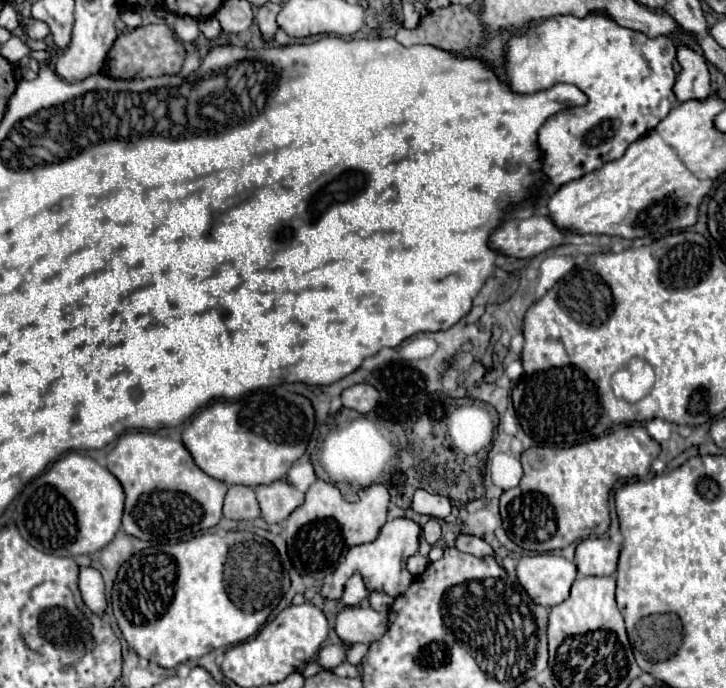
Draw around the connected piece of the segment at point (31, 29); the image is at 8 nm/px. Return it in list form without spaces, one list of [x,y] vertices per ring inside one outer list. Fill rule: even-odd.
[[[34,18],[22,20],[20,26],[22,26],[22,28],[26,30],[26,34],[28,34],[30,38],[34,38],[34,40],[44,40],[44,38],[50,34],[50,28],[48,28],[44,22],[34,20]]]

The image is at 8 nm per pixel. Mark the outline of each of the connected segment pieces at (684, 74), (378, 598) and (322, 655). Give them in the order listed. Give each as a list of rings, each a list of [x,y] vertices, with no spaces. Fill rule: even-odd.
[[[686,44],[678,46],[678,62],[682,66],[682,72],[678,74],[674,92],[678,102],[698,98],[704,100],[710,94],[710,74],[706,66],[706,58],[692,50]]]
[[[370,592],[368,596],[368,604],[370,608],[374,608],[376,612],[388,612],[388,608],[392,606],[392,596],[384,594],[384,592]]]
[[[328,645],[320,648],[318,652],[318,666],[324,670],[332,670],[338,664],[342,664],[346,660],[346,648],[341,645]]]

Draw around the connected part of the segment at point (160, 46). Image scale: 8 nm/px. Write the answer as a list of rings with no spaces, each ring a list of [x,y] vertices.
[[[160,22],[160,24],[148,24],[148,26],[138,26],[134,30],[128,30],[126,34],[120,34],[110,48],[106,62],[104,62],[104,72],[110,78],[118,80],[142,80],[148,76],[164,76],[164,74],[178,74],[182,70],[186,58],[186,48],[184,44],[176,38],[174,30]]]

